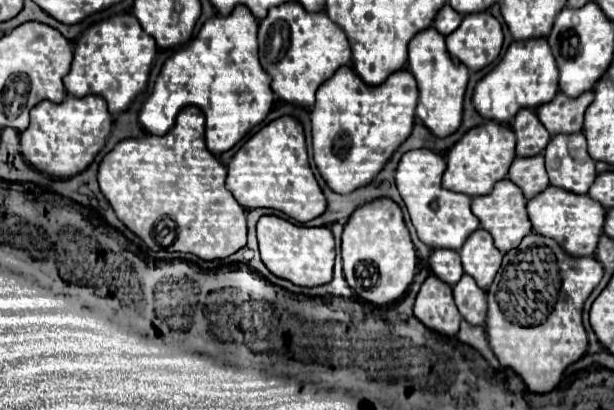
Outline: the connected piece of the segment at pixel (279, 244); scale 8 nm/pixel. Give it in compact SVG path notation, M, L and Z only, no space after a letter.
M262 216L258 220L258 244L262 262L278 278L290 280L296 286L320 286L332 280L334 236L326 226L308 228L280 216Z

